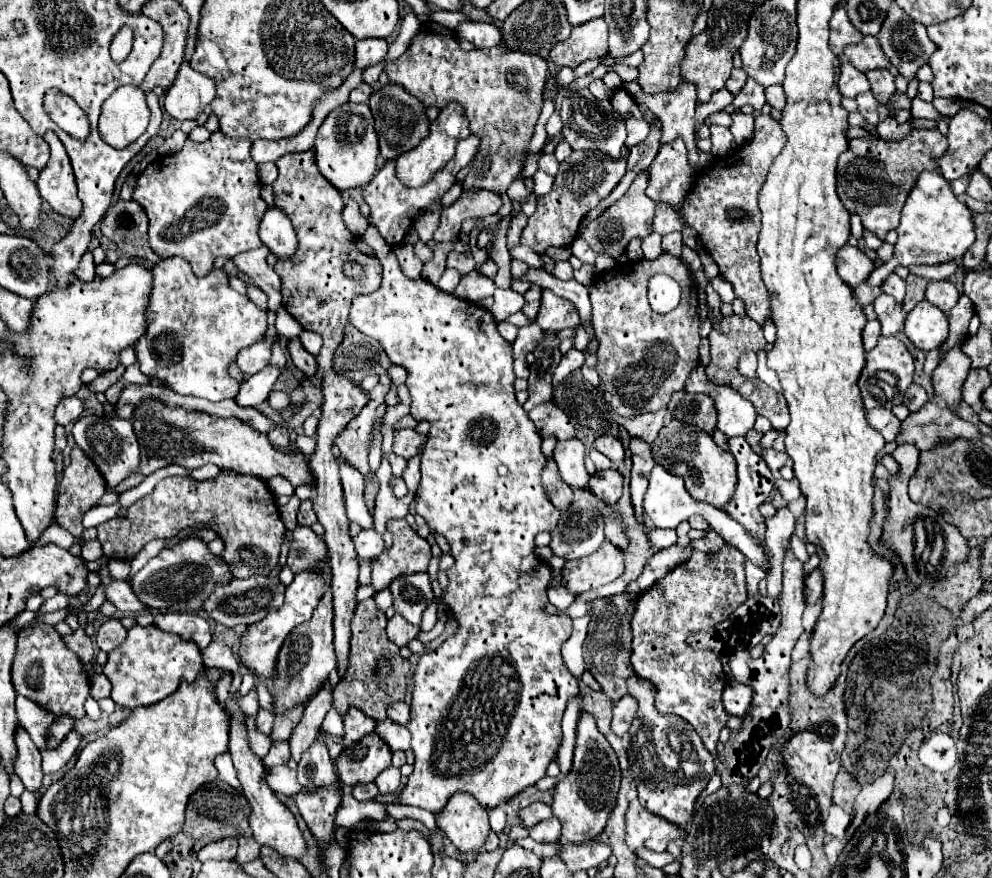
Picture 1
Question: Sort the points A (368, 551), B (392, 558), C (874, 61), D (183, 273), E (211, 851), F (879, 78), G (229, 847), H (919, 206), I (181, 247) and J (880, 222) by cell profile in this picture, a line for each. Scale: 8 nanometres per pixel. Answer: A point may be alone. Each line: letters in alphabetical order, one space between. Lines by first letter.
A
B
C
D
E G
F
H
I
J

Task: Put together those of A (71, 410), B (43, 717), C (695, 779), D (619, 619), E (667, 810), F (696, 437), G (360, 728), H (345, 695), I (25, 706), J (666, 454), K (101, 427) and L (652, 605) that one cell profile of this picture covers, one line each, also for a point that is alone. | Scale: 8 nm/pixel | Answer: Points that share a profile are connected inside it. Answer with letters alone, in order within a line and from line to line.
A
B I
C E
D
F J
G
H
K
L

